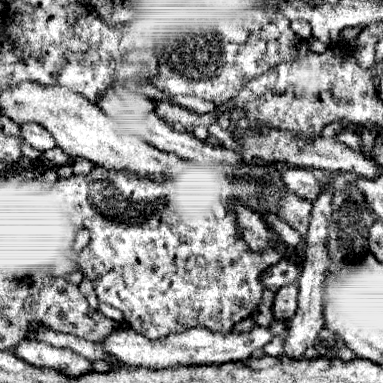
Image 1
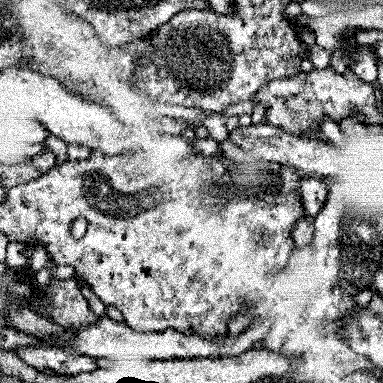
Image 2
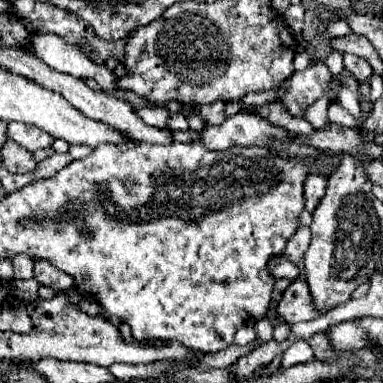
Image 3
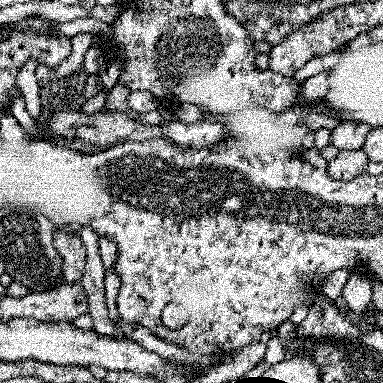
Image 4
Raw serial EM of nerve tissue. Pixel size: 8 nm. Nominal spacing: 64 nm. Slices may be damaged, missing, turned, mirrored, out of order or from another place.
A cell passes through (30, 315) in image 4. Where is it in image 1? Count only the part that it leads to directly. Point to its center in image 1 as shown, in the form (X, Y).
(284, 303)

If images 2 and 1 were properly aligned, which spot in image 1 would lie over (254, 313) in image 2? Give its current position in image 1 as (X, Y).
(257, 322)

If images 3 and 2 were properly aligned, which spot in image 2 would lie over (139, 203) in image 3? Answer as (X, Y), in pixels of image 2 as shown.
(134, 195)

